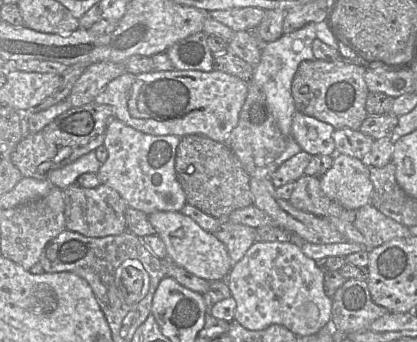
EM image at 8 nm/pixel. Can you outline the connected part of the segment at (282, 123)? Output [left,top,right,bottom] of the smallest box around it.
[249,23,316,167]

